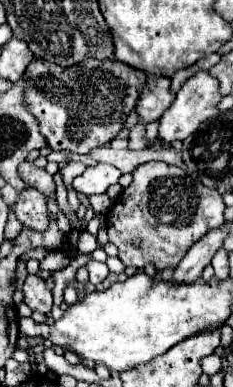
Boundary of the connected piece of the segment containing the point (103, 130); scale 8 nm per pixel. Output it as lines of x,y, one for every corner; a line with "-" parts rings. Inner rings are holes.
34,59
24,73
24,107
38,119
40,133
52,151
90,153
90,149
112,141
132,113
148,75
114,59
84,59
72,67
48,65

